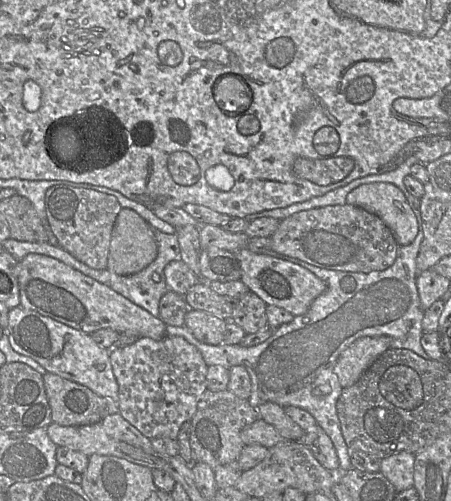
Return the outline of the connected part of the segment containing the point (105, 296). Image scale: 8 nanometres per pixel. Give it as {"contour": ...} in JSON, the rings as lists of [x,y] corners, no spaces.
{"contour":[[[28,254],[17,264],[20,306],[36,313],[52,318],[69,327],[91,334],[99,329],[111,329],[118,333],[134,332],[140,337],[161,339],[167,334],[166,324],[154,317],[142,307],[134,304],[124,296],[65,263],[42,254]]]}

